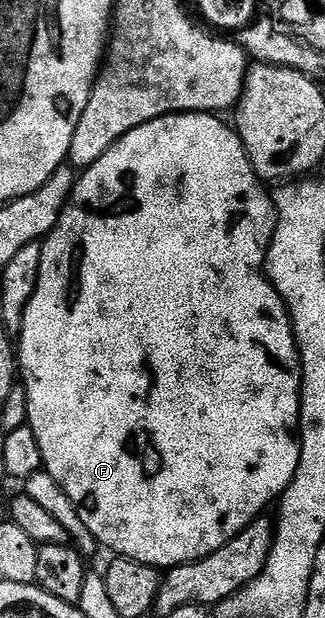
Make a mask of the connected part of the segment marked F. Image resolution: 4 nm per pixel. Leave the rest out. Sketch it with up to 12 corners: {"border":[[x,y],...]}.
{"border":[[236,127],[78,175],[19,333],[114,557],[223,550],[301,457]]}

